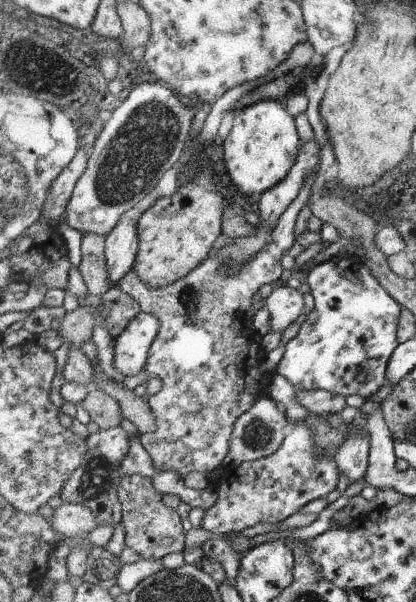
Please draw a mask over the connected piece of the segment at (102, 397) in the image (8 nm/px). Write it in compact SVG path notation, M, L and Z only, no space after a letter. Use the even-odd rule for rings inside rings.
M95 389L91 392L83 406L89 412L92 421L102 429L121 427L121 422L125 419L119 400L104 390Z

